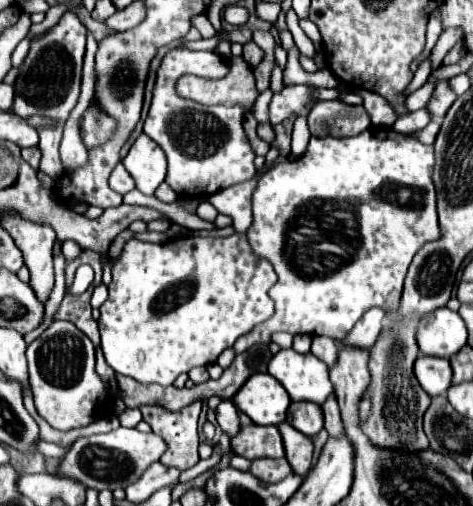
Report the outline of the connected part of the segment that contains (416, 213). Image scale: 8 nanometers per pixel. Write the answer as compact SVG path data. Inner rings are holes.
M370 127L364 133L356 135L356 137L310 137L310 145L306 149L306 153L292 163L278 163L276 167L272 167L260 181L258 187L252 195L252 211L254 211L254 221L252 227L248 229L248 241L254 249L256 255L268 259L278 275L278 283L270 289L270 299L274 301L274 315L256 325L252 331L248 331L246 335L238 337L238 341L234 343L236 353L242 353L246 349L250 349L256 343L270 343L270 335L274 331L288 331L292 335L298 333L306 333L306 335L326 335L332 337L334 341L340 341L354 325L356 321L372 307L380 307L384 313L392 315L396 313L398 305L400 305L400 297L402 297L402 285L404 285L404 277L408 271L408 265L412 261L412 257L416 255L416 251L426 245L428 241L436 241L436 237L440 237L440 227L438 227L438 215L436 215L436 191L432 185L432 165L434 165L434 149L430 145L422 145L418 139L414 139L412 135L402 135L396 133L390 127ZM390 185L394 185L394 195L386 195Z

